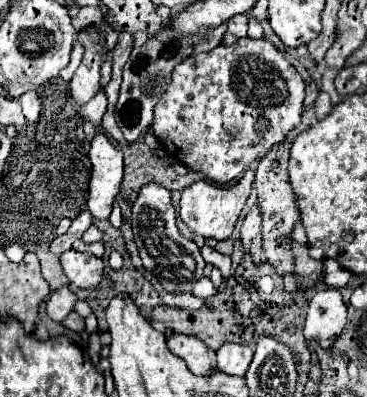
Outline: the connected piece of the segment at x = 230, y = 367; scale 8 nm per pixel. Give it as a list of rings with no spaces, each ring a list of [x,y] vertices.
[[[226,342],[218,348],[216,358],[218,358],[218,368],[224,370],[226,374],[234,374],[234,376],[244,376],[250,360],[252,360],[252,346],[248,344],[234,344],[234,342]]]

